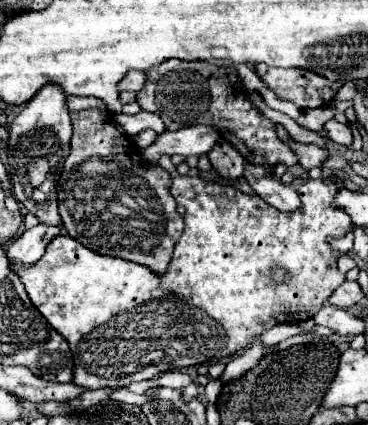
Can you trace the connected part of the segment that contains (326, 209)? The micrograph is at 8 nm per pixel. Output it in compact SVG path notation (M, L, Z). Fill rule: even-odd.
M162 156L158 165L170 172L170 194L186 208L186 228L174 248L166 274L156 276L140 264L96 254L68 236L56 236L48 244L46 256L36 266L16 272L40 314L68 340L74 356L72 382L88 390L128 386L130 382L156 378L156 374L162 372L218 362L244 350L256 336L276 324L298 324L312 318L346 280L336 268L338 252L330 248L328 238L344 236L352 220L346 212L332 206L338 192L332 180L304 182L298 188L302 208L286 214L268 206L260 196L248 196L234 186L212 184L198 176L178 176L169 156ZM272 268L284 268L288 280L284 280L284 284L268 284L268 272L272 272Z

